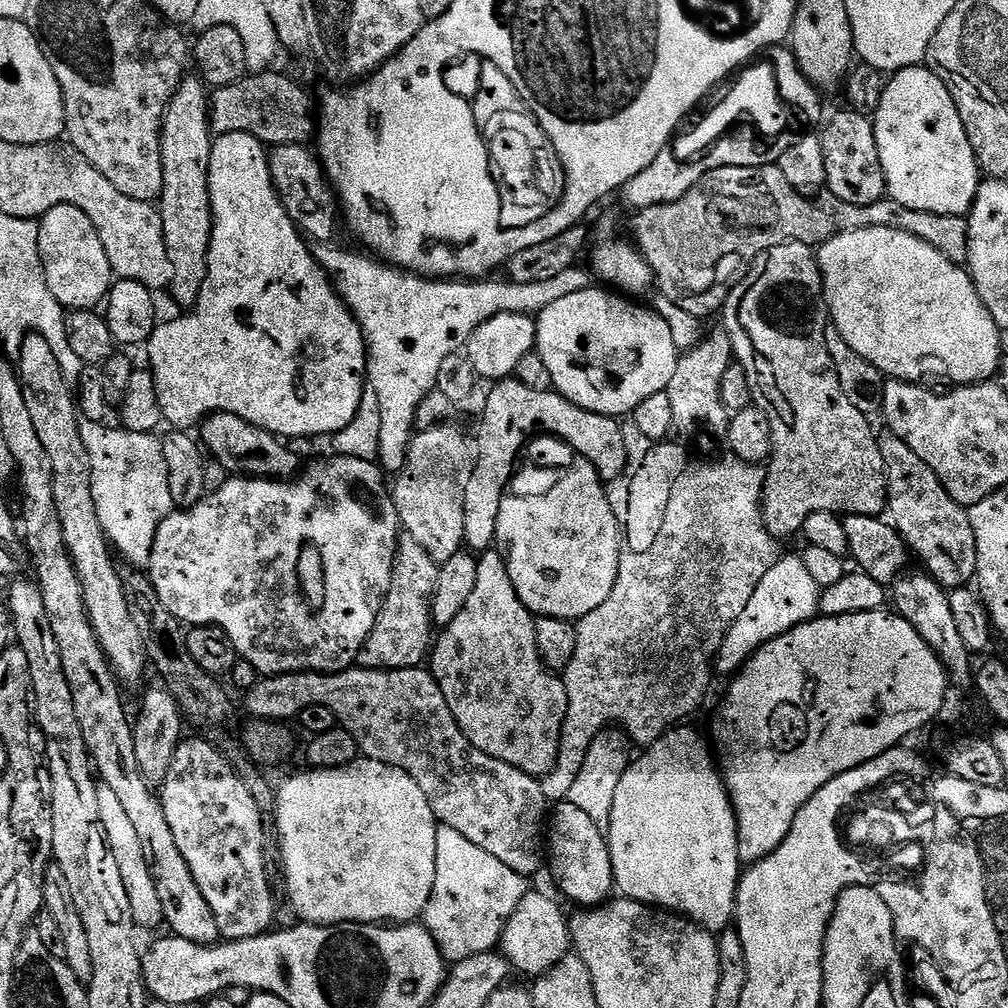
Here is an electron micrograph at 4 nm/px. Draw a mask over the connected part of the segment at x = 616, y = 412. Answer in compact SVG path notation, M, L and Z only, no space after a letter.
M589 286L578 290L578 294L566 294L566 298L546 306L535 317L534 352L546 366L553 389L587 412L613 418L627 417L642 402L646 402L646 398L667 392L668 384L674 378L678 349L667 320L663 315L656 313L655 316L644 308L631 308L627 302L623 295L613 294L600 286Z

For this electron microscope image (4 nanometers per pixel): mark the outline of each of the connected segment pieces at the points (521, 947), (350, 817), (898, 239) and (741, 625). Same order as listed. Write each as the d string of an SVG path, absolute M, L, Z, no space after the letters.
M530 890L523 896L522 902L518 904L518 909L507 920L503 934L499 942L501 955L508 961L509 965L531 978L539 978L557 965L571 951L571 931L567 915L564 916L559 904L550 897Z
M358 758L353 764L347 764L341 768L317 768L303 771L297 776L290 777L281 788L279 786L275 789L275 834L280 843L288 899L292 900L293 906L296 907L297 917L309 924L383 925L385 922L391 922L393 925L399 926L419 921L424 915L424 908L430 902L430 894L434 890L438 821L430 810L430 802L426 802L426 794L422 794L422 789L418 787L418 782L414 782L414 778L410 778L410 774L406 774L400 768L367 758Z
M863 228L846 234L838 234L830 238L825 244L819 245L816 252L816 263L820 265L820 277L824 279L824 303L830 317L831 327L842 334L845 342L866 362L870 362L885 377L894 380L907 380L909 382L919 381L919 376L941 376L949 380L949 385L963 386L966 384L983 384L991 381L1000 371L1000 334L1002 329L990 318L990 312L980 298L978 290L974 286L971 276L961 265L947 260L934 246L922 242L916 236L905 232L899 232L893 228Z
M781 555L780 560L774 562L770 570L766 570L762 582L758 582L746 610L742 610L742 614L738 614L738 619L734 621L734 626L730 626L719 652L716 653L715 675L731 677L766 642L794 630L794 626L816 619L820 610L821 591L814 582L814 577L807 572L803 555Z

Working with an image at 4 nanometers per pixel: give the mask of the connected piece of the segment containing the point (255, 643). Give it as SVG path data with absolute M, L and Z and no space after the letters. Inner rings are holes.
M332 454L325 464L312 464L302 472L292 478L297 480L229 478L215 492L207 493L187 510L169 512L156 527L152 553L146 565L146 575L154 590L158 590L162 606L166 606L176 620L184 626L215 624L228 635L237 657L260 672L256 674L261 677L281 676L287 672L345 672L353 667L380 613L376 598L390 590L390 574L398 542L390 542L395 540L390 534L386 542L384 530L372 516L360 509L360 504L352 496L354 486L358 484L378 488L382 476L377 465L371 460ZM312 538L318 541L344 538L344 548L356 550L353 558L362 564L362 570L366 572L364 578L370 574L370 586L362 580L362 586L352 582L352 586L344 586L344 590L336 594L334 590L326 592L326 612L315 614L301 595L298 574L292 576L292 564L284 564L284 560L288 560L284 552L292 552L292 548L276 548L276 544L304 547Z

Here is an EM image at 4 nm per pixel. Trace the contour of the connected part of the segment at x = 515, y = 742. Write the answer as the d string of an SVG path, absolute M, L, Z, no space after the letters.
M489 550L477 559L477 581L474 590L470 593L470 598L466 599L466 604L461 613L454 618L454 622L450 622L447 628L435 637L434 647L430 652L430 664L432 660L430 671L446 698L446 706L450 706L450 714L454 714L462 734L466 734L466 738L471 744L478 750L482 750L482 754L490 754L490 758L498 758L498 762L506 762L510 766L522 770L528 776L542 778L556 765L556 758L560 749L560 735L562 734L562 726L568 709L568 695L563 679L555 672L549 672L540 661L538 646L534 642L535 625L536 620L532 613L529 612L526 606L522 606L522 602L514 590L514 582L510 582L510 574L506 570L506 562L503 556L500 555L499 551Z

